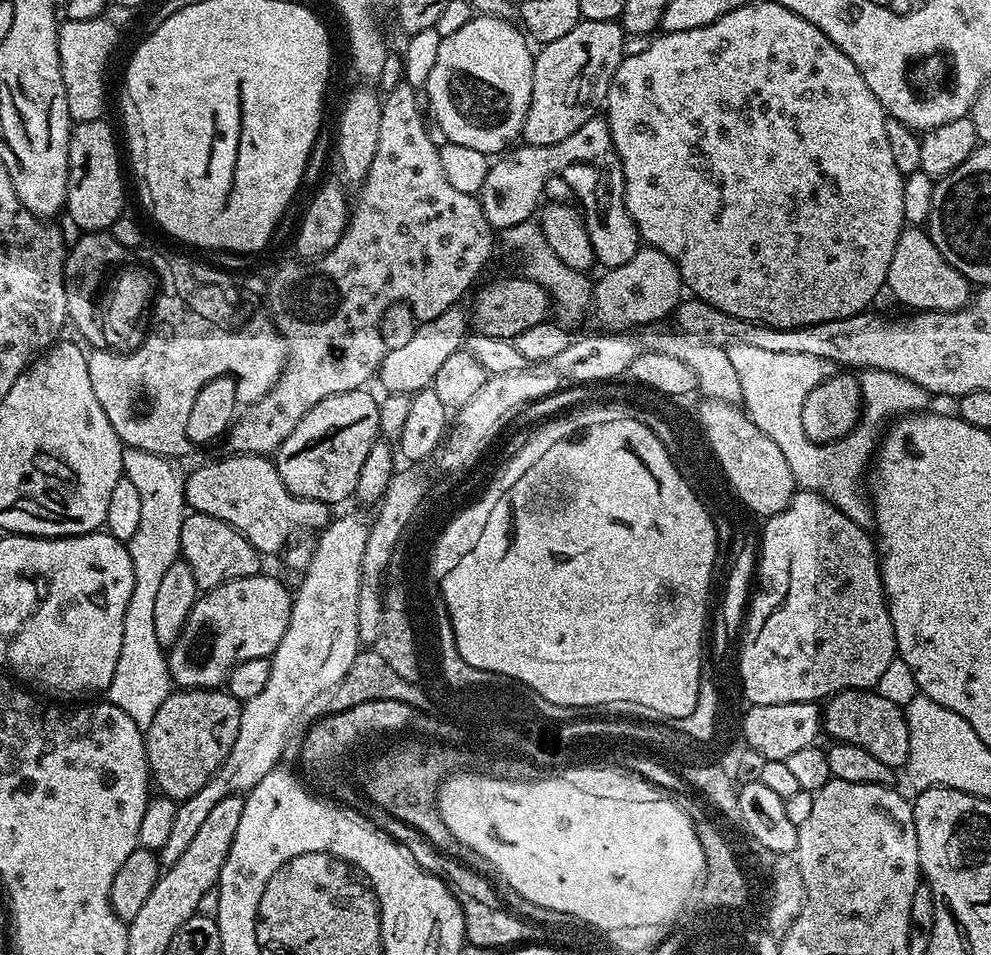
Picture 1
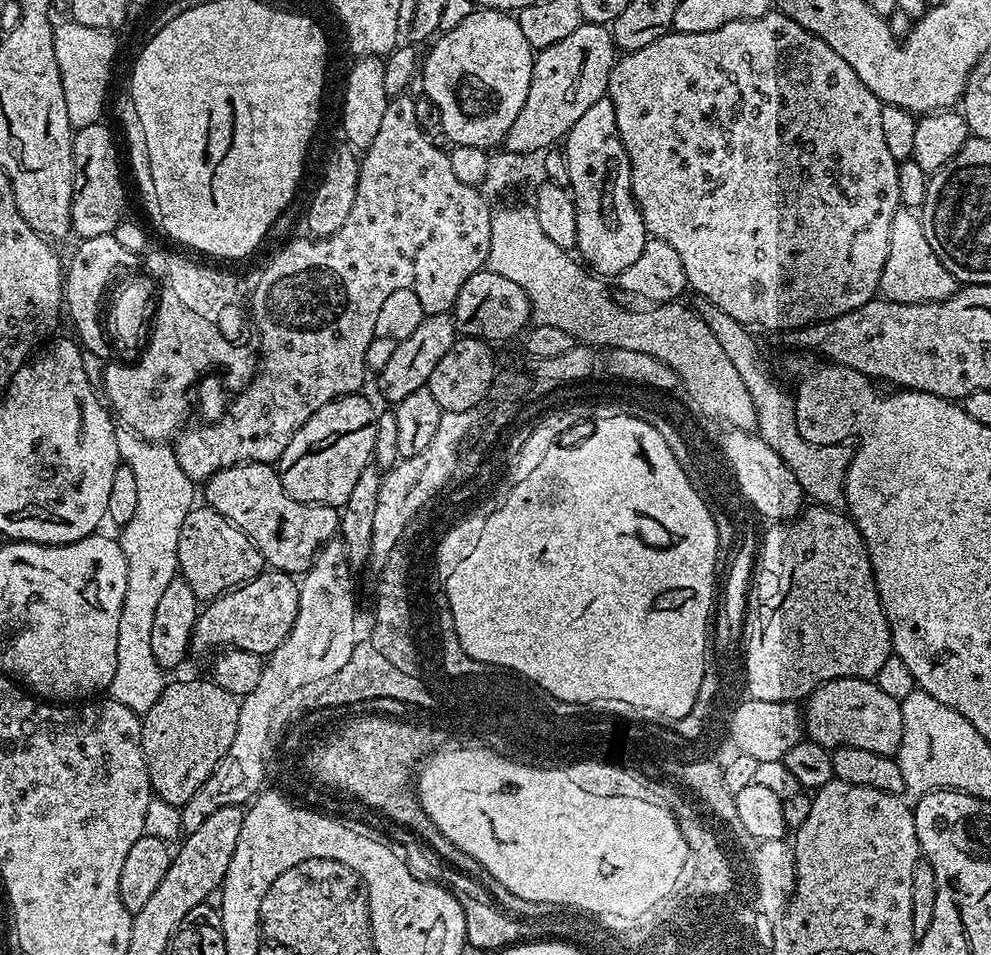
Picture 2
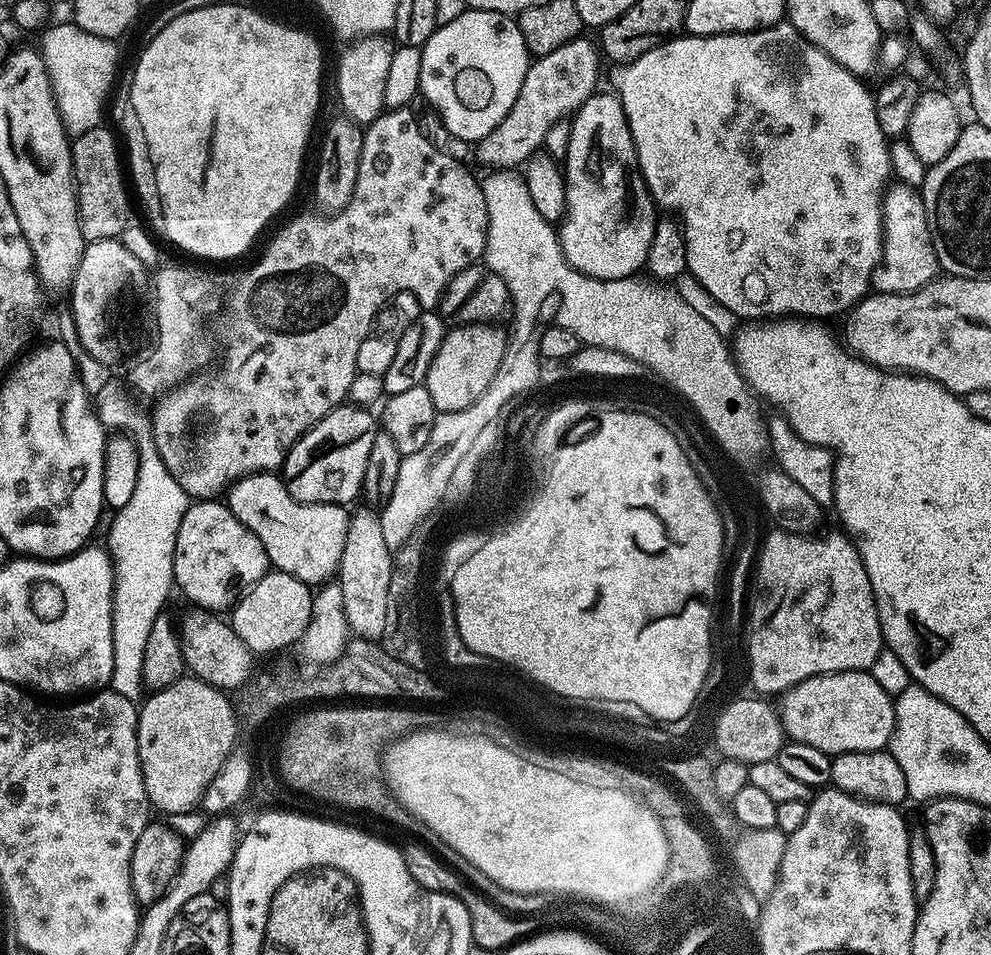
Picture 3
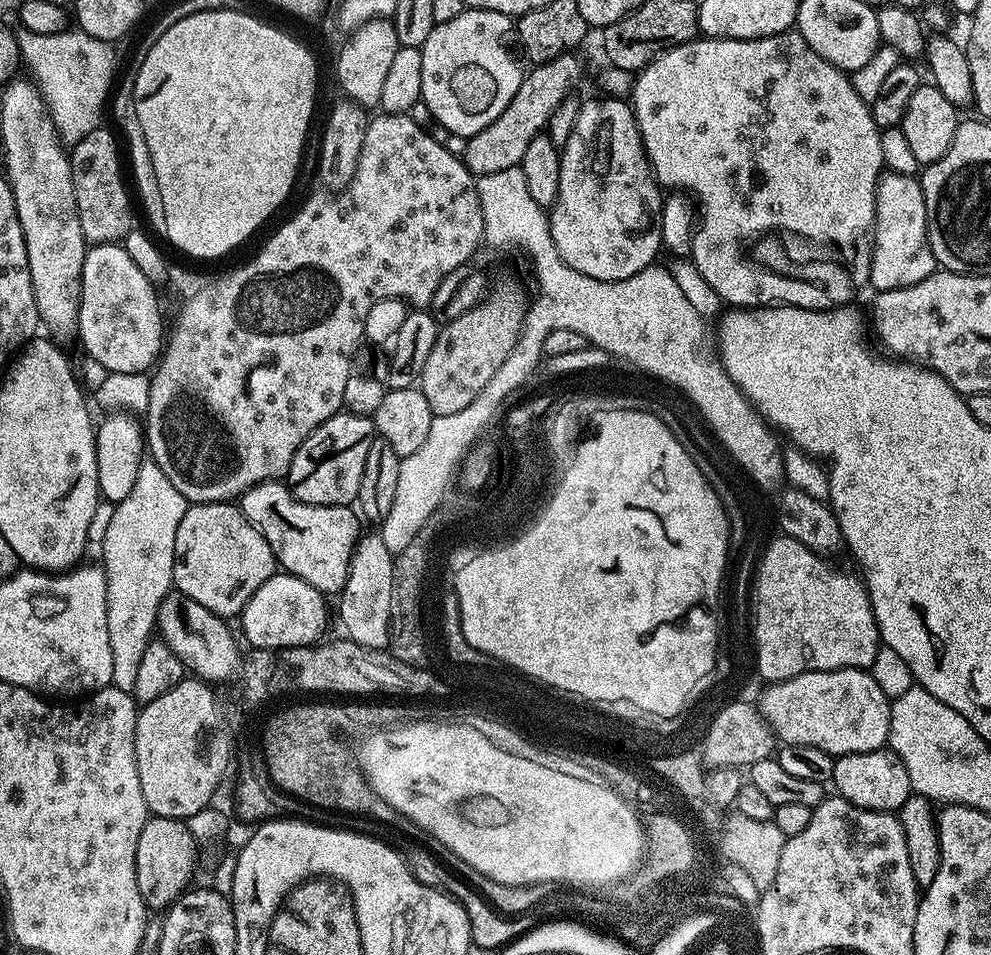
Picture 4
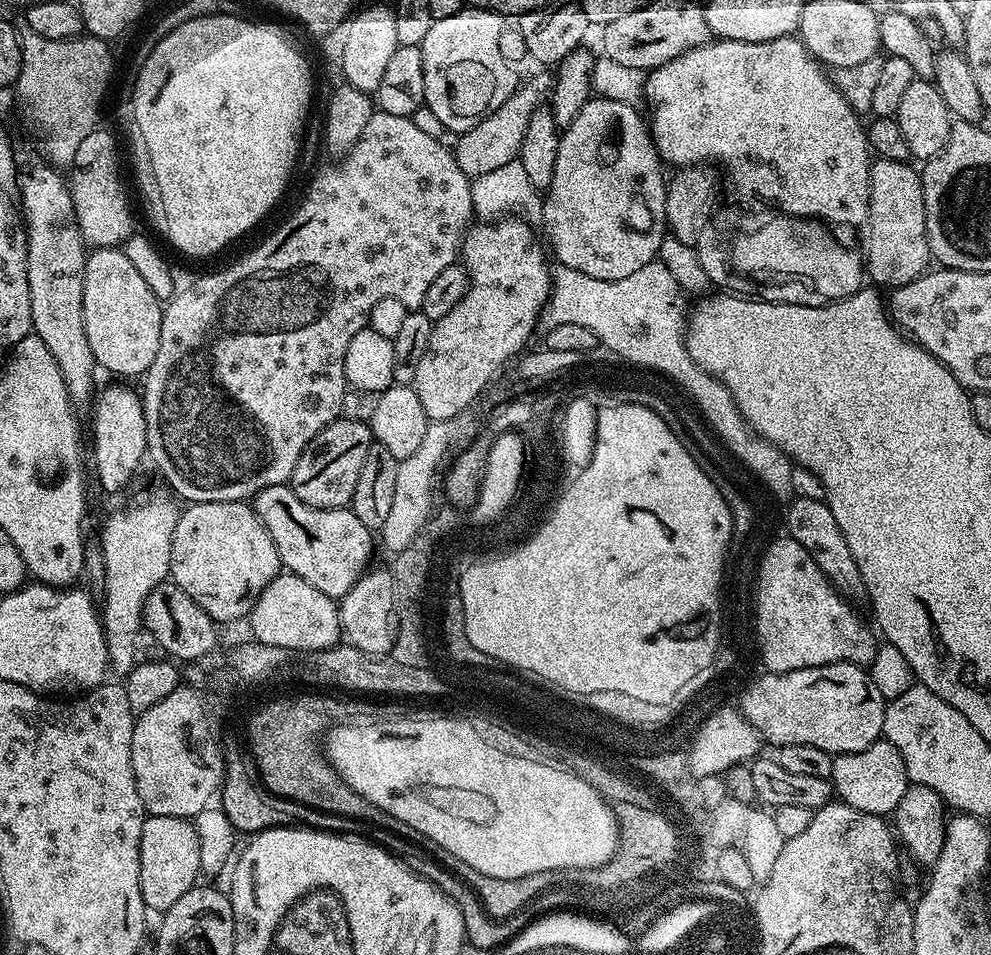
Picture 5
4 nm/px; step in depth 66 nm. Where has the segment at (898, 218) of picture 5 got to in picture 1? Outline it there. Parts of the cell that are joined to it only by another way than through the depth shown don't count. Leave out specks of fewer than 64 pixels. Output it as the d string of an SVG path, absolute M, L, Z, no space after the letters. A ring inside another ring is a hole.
M908 226L900 233L898 246L894 248L894 258L888 271L887 291L892 291L892 296L900 304L905 304L905 309L916 312L953 312L968 305L974 295L974 288L970 281L963 276L957 268L950 266L946 258L934 246L934 242L928 236L927 231L920 226Z

